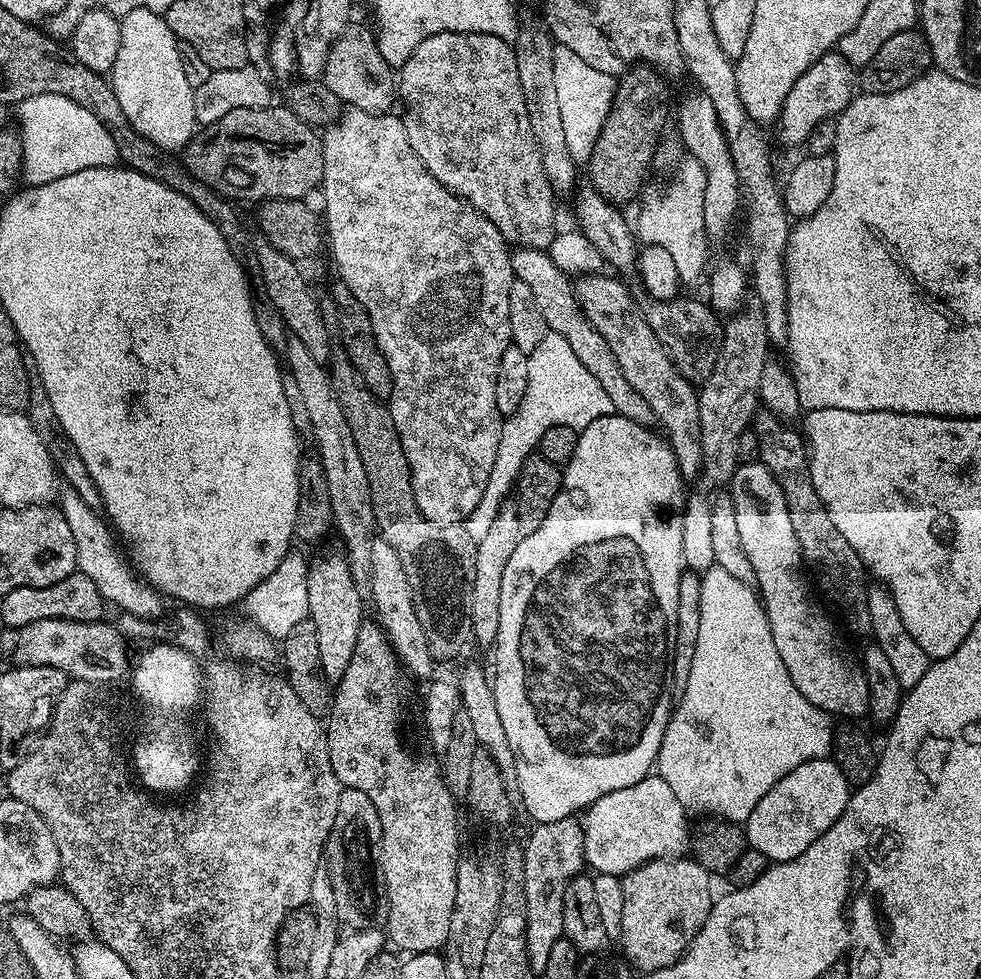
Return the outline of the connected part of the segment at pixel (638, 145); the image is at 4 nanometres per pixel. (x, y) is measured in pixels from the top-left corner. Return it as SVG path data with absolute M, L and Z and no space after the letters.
M641 62L619 77L610 114L606 114L606 122L602 122L594 150L586 161L587 183L602 194L602 198L617 206L625 206L639 194L656 152L656 139L664 123L670 120L668 88L656 71L655 67Z

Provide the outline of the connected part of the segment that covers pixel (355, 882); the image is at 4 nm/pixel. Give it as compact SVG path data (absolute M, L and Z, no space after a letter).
M344 788L338 798L338 814L326 845L326 871L334 886L341 925L349 929L387 925L388 895L376 863L381 838L382 822L378 822L378 810L374 810L374 802L370 802L362 790Z

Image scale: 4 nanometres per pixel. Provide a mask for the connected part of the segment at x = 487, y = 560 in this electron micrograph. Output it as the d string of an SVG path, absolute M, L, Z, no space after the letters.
M505 502L498 510L494 523L485 537L476 541L476 557L474 558L474 586L470 589L468 609L469 622L472 624L472 640L482 647L491 649L498 634L498 606L502 602L502 574L506 574L506 566L514 550L518 550L518 542L522 529L518 522L518 510L515 503Z

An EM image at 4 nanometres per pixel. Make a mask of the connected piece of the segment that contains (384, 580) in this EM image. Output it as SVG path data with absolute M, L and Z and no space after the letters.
M373 539L370 546L370 578L366 585L372 591L372 602L376 606L378 622L388 635L392 651L396 653L399 663L408 668L418 678L433 677L432 671L438 668L438 662L430 654L430 646L426 642L426 630L422 630L422 622L418 622L418 610L414 610L414 594L410 582L406 578L406 570L402 570L402 558L398 558L398 550L385 540Z

